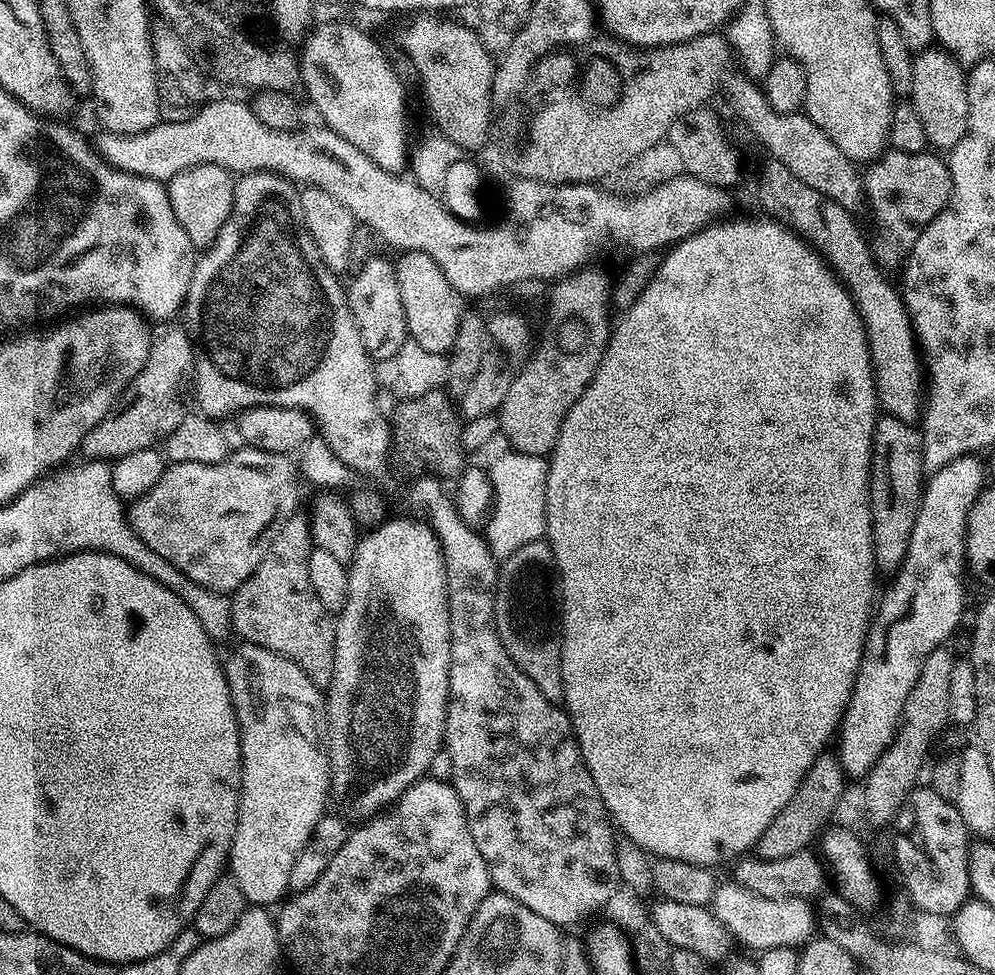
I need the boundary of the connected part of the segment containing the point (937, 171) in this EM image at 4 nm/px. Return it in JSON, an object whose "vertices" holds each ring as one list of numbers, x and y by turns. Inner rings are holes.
{"vertices":[[885,151,863,169,864,195,867,211,872,211,876,233,870,236,872,255,881,269,899,269,908,259,920,231,948,204,952,193,952,179,948,165,931,151]]}

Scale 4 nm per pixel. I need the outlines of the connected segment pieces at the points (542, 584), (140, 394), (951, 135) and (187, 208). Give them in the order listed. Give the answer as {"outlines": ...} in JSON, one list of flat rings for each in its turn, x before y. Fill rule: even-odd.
{"outlines":[[[547,539,535,540,522,550,514,550,499,565,496,578,496,632,500,635,502,646,506,654,542,690,542,694,550,702,563,705,564,703,564,683,562,682,562,620,558,615,560,608,560,582,556,571,556,559,552,553,551,546]],[[172,328,153,339,142,370,124,387,112,403,108,413,86,434,79,451,90,460,115,462,121,456,134,454,134,450,156,448,182,422,184,408,190,404,190,393,196,379,196,350,194,340,187,331]],[[933,46,915,53,914,82,910,103,922,118,922,130,926,130,926,138,933,149,950,150,966,134,970,106,968,105,968,82,965,69,956,61,951,52]],[[199,164,190,170,182,170,173,180,167,181,170,206,174,208,174,218,178,218,182,230,190,237,190,242,198,250,203,250,218,238,218,230,222,230,228,221,232,209,233,173,222,166]]]}

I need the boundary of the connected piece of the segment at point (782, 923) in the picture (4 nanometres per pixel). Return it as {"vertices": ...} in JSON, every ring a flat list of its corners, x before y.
{"vertices":[[735,882,721,883,710,907,737,945,745,944,748,948,756,948,757,953,771,948,799,949,813,939,818,928,813,905,807,899,762,898]]}

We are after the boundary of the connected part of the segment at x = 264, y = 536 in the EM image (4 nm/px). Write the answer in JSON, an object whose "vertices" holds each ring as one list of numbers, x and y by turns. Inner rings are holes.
{"vertices":[[240,446,237,452,236,449,229,451,226,459,217,464,169,463,152,488,131,501,128,520,138,538,162,554,170,566,178,566,186,578,198,582,198,586,231,594,258,570,258,562,266,558,266,550,270,550,270,542,274,542,278,530,286,526,290,517,297,515,302,477,297,461,292,459,282,452]]}

